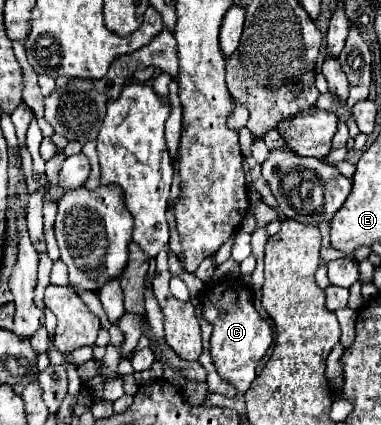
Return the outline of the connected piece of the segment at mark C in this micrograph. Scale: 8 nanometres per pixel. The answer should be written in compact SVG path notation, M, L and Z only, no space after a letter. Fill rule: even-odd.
M223 280L217 286L205 288L201 294L201 308L203 318L213 324L211 358L219 376L231 382L239 394L245 394L255 378L259 360L265 356L273 342L273 332L267 320L263 320L255 310L253 292L241 284L241 280Z

